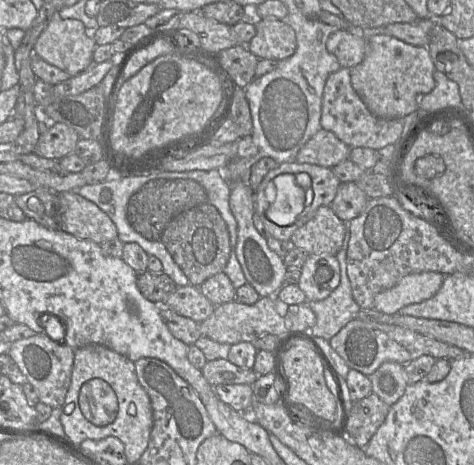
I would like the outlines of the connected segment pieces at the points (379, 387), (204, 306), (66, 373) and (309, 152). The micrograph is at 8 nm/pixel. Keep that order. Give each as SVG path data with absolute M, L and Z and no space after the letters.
M396 362L383 363L369 378L372 393L390 407L401 398L407 387L404 365Z
M191 284L177 287L165 301L165 306L198 323L209 318L216 307L199 287Z
M36 333L34 336L11 343L8 355L15 361L21 372L27 377L28 382L36 388L40 402L52 408L61 408L71 383L74 352L75 350L72 347L51 339L48 334Z
M320 129L299 150L296 162L333 168L349 159L351 147L334 133Z

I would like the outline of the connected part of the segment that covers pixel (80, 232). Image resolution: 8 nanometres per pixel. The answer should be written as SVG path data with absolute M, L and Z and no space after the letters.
M75 191L58 195L62 206L61 230L97 244L118 237L114 222L95 203Z

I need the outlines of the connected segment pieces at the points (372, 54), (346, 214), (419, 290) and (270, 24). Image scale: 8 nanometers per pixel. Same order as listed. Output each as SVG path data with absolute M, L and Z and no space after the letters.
M362 31L366 39L366 55L363 61L350 69L353 89L369 111L382 119L402 119L419 108L420 97L430 93L435 87L436 67L426 46L413 46L387 34L369 34Z
M341 182L330 207L342 221L349 222L363 212L368 200L355 182Z
M438 272L406 275L392 288L376 295L374 309L385 314L395 314L405 306L428 300L439 291L444 277Z
M254 17L254 24L256 35L246 46L258 59L281 61L295 53L296 34L285 20Z

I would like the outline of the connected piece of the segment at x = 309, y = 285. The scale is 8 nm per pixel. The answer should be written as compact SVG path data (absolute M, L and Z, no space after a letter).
M309 255L301 268L298 283L308 301L327 298L340 283L340 265L336 255Z

